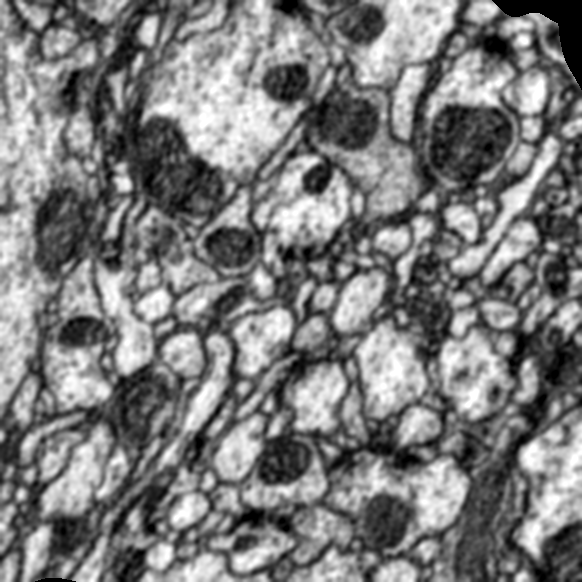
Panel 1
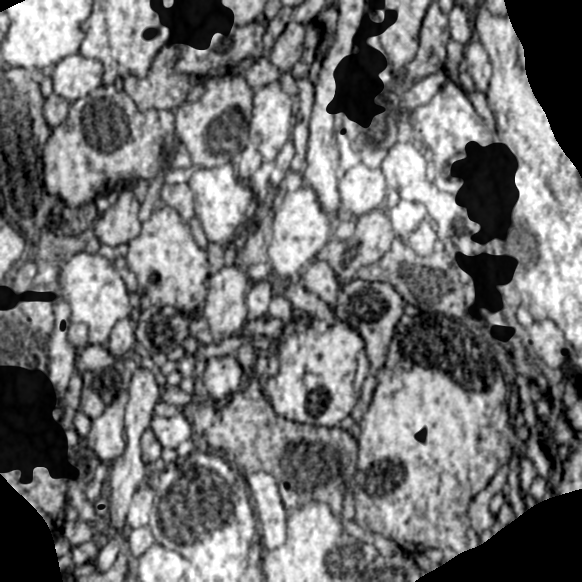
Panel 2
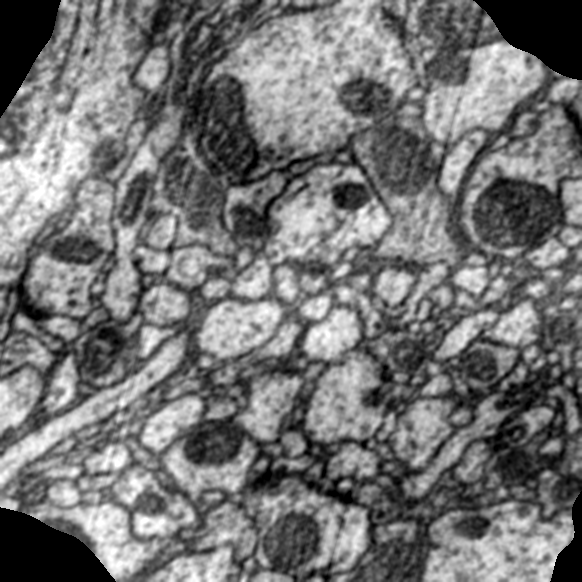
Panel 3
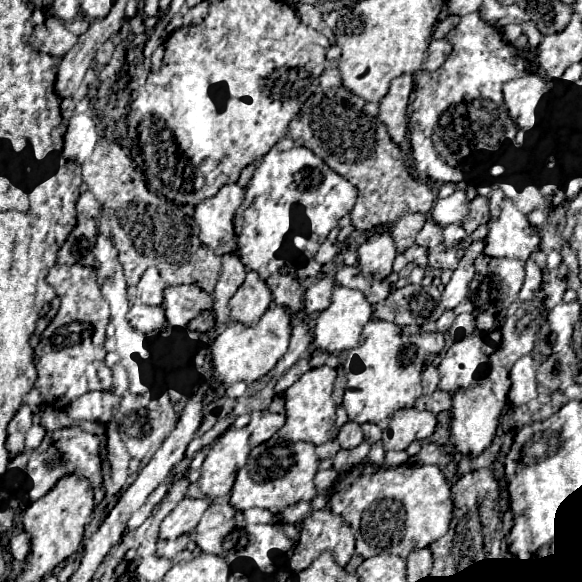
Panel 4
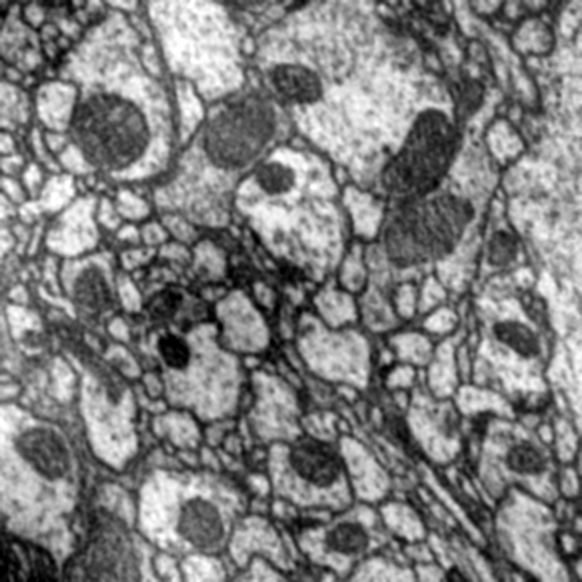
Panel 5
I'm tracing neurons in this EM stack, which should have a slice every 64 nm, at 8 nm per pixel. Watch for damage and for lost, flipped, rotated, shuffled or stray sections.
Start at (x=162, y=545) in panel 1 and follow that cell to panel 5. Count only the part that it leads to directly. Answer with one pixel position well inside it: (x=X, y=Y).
(x=431, y=575)

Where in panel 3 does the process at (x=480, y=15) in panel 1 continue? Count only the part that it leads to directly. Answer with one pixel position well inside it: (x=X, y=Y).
(x=564, y=91)

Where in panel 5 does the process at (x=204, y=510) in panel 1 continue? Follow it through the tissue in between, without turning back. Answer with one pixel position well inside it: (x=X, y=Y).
(x=401, y=519)

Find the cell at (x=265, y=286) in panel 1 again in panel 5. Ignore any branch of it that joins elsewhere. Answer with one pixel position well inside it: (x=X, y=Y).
(x=339, y=308)

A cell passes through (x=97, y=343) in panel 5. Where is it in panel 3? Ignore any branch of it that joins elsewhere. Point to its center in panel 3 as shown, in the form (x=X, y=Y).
(x=461, y=416)

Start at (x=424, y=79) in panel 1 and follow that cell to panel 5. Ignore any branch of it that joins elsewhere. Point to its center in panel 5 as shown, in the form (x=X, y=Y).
(x=191, y=110)

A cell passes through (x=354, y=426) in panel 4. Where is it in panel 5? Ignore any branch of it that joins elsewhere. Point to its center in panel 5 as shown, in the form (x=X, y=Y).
(x=232, y=442)

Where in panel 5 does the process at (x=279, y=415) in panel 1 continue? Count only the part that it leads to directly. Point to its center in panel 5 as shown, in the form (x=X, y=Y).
(x=319, y=425)

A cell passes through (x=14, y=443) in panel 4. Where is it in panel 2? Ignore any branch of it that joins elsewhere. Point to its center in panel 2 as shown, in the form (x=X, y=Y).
(x=479, y=65)

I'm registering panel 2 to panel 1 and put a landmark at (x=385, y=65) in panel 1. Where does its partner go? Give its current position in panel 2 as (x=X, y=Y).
(x=301, y=536)

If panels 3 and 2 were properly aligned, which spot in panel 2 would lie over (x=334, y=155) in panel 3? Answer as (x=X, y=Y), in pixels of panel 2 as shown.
(x=360, y=416)

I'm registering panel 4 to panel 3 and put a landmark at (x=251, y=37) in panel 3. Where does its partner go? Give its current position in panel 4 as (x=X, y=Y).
(x=159, y=70)

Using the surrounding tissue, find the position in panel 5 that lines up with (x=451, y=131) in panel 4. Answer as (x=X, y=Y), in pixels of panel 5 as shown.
(x=130, y=131)

